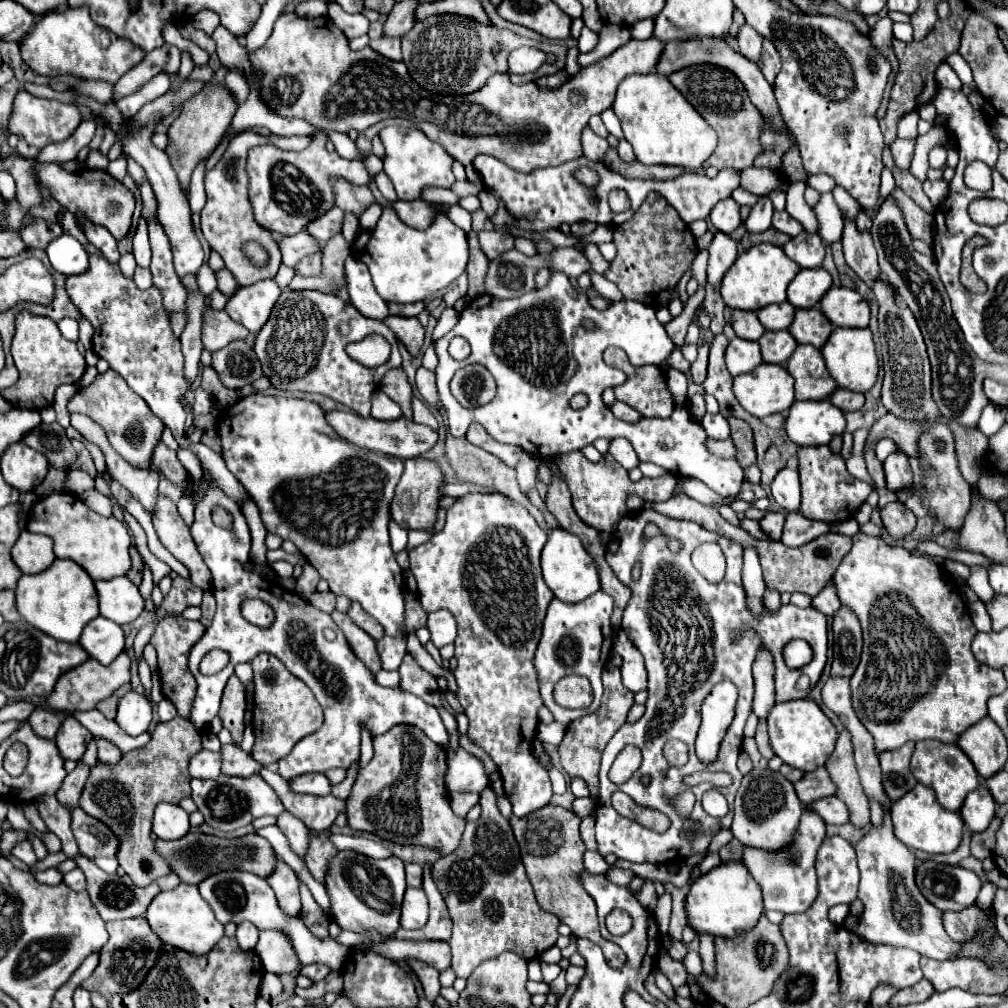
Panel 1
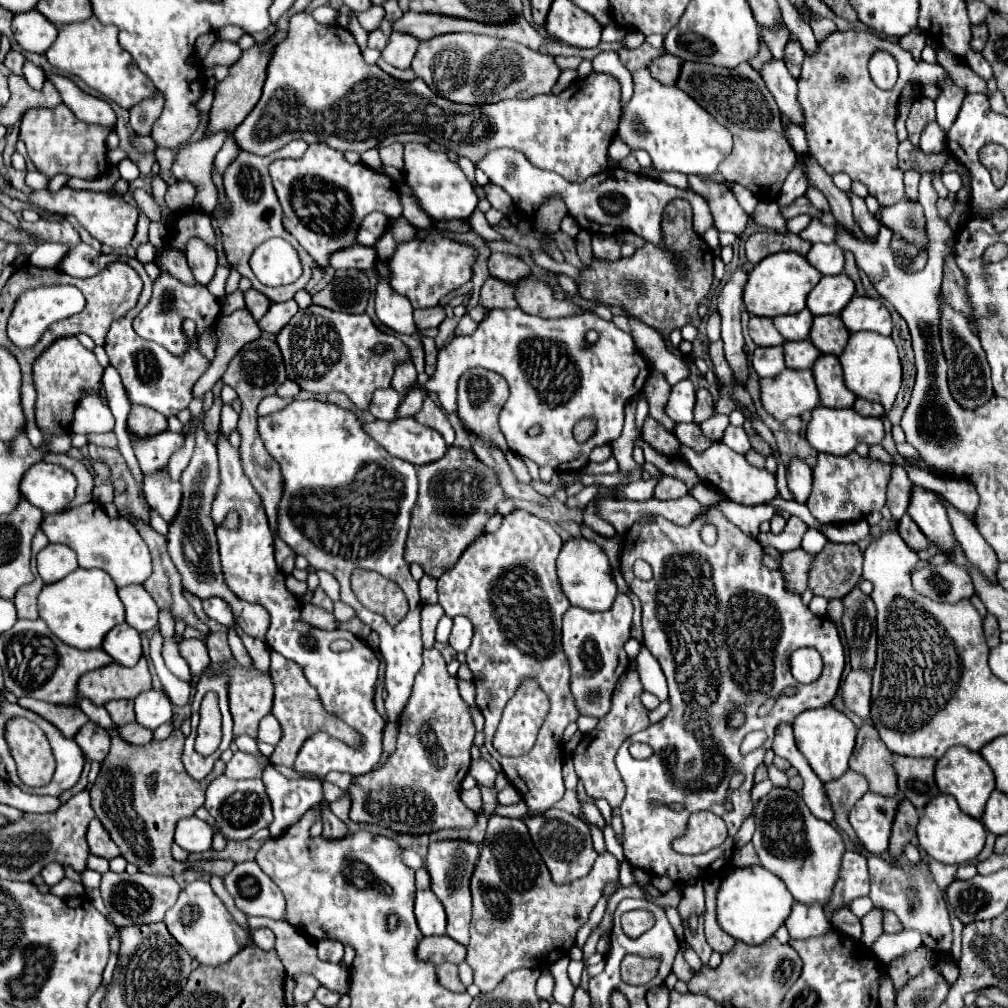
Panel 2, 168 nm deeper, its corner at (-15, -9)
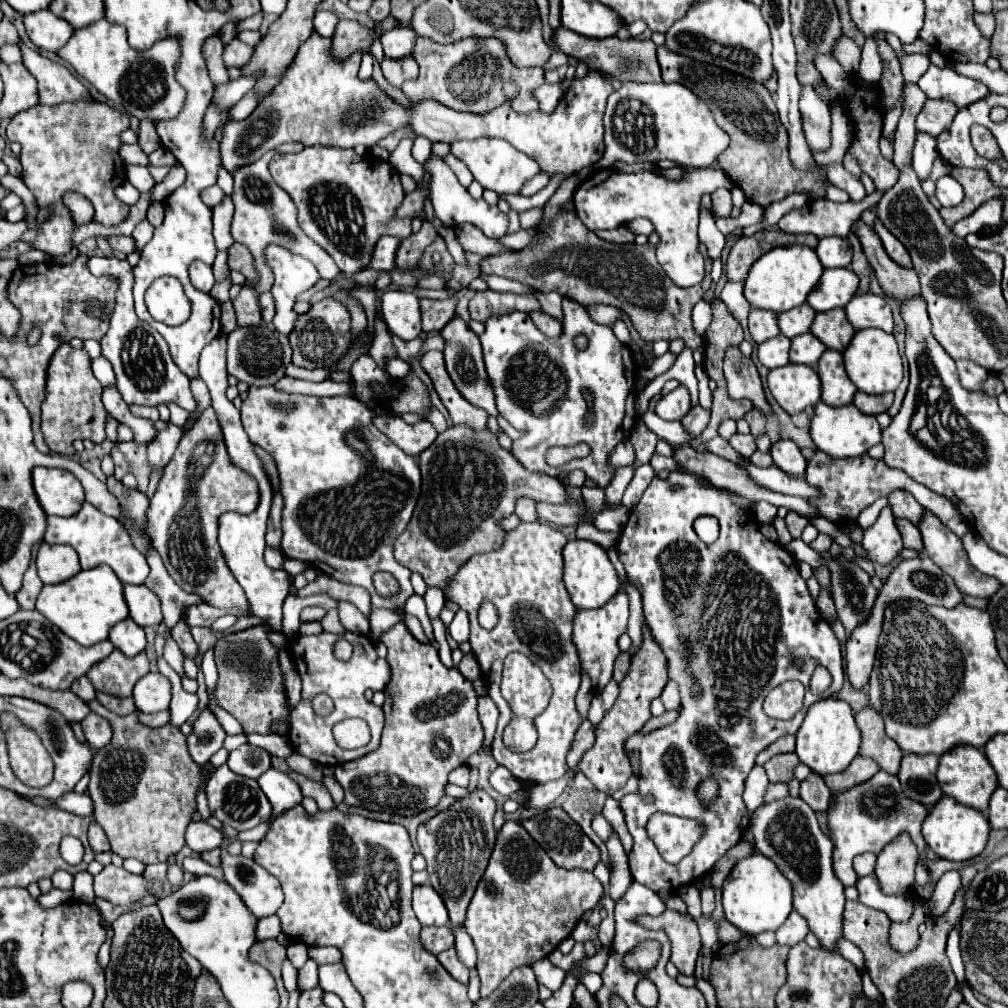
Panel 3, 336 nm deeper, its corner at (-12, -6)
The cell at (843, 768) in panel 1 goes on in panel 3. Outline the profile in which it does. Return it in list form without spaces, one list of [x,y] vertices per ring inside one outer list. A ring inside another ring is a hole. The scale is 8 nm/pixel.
[[[870,705],[856,713],[856,723],[862,731],[862,747],[860,755],[874,759],[880,769],[888,773],[898,773],[902,751],[900,747],[884,733],[884,721],[880,713],[876,713]]]

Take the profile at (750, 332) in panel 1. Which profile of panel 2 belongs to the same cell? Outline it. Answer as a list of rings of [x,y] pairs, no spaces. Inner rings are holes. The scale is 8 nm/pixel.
[[[751,316],[749,320],[749,334],[757,346],[779,346],[783,344],[783,336],[775,330],[771,318],[757,318]]]

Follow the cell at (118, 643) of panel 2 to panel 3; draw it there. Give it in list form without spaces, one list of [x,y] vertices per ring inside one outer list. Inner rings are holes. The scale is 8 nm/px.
[[[130,617],[116,623],[110,631],[110,641],[120,649],[126,657],[134,657],[146,647],[146,635],[140,625],[136,625]]]

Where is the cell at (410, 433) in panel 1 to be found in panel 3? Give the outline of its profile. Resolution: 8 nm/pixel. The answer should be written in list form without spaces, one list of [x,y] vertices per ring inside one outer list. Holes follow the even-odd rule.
[[[378,415],[374,417],[374,425],[388,435],[394,445],[398,445],[404,453],[418,457],[424,449],[428,449],[436,439],[436,429],[428,421],[418,421],[414,425],[408,425],[398,415]]]

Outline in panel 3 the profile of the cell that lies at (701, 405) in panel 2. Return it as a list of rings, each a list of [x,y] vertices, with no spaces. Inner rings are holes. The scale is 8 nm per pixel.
[[[698,405],[698,407],[694,407],[694,409],[682,419],[682,425],[684,425],[684,429],[686,429],[690,435],[698,437],[698,435],[706,429],[708,419],[710,419],[710,411],[706,411],[706,409],[702,409],[702,407]]]

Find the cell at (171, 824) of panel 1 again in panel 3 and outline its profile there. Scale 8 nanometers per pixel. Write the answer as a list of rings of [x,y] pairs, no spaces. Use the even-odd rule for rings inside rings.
[[[192,821],[186,829],[186,843],[196,851],[196,853],[202,853],[202,851],[210,851],[210,849],[216,849],[222,845],[222,839],[224,835],[208,825],[206,821]]]

